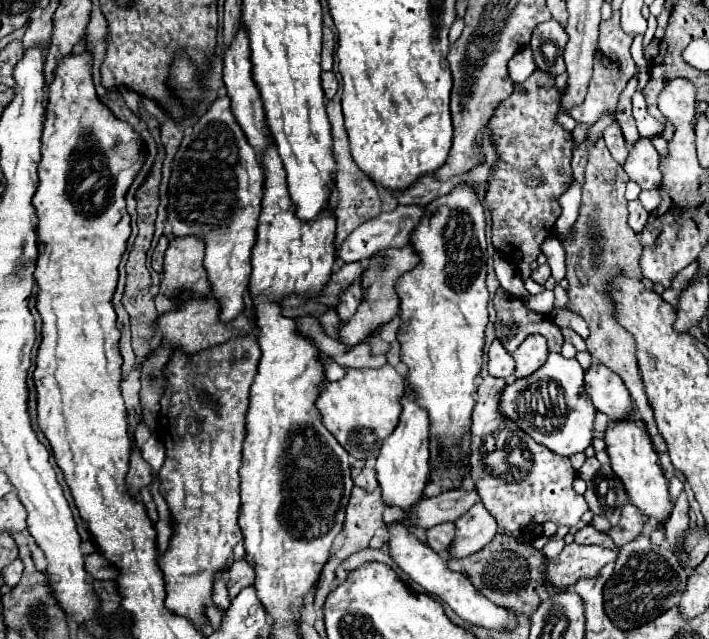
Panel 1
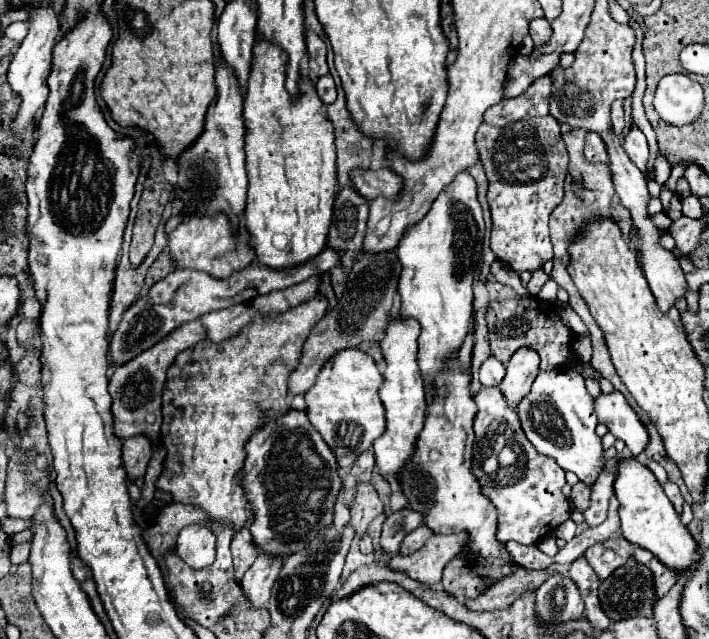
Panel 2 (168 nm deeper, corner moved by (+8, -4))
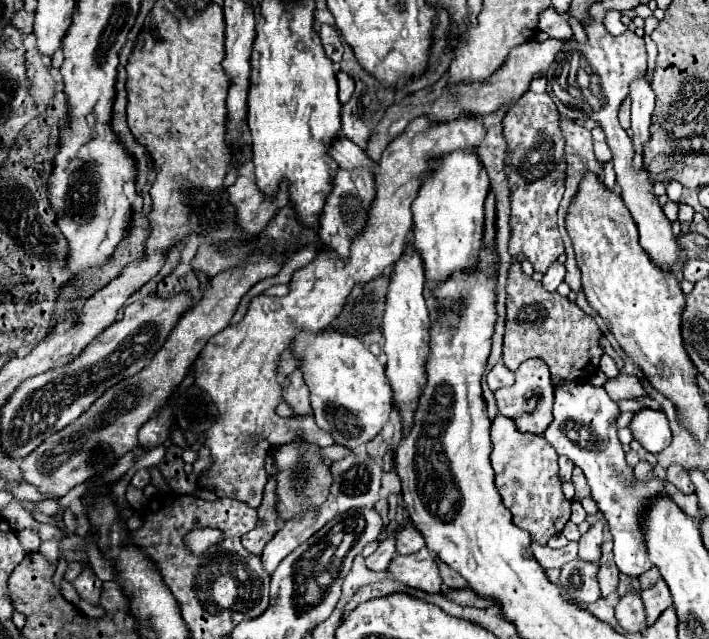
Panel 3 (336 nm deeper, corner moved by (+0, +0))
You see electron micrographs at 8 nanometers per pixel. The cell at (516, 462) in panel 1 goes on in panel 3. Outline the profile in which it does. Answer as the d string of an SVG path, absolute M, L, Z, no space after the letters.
M500 412L492 420L490 432L494 450L492 450L492 468L496 472L496 486L504 500L504 506L512 512L512 522L530 532L532 540L546 544L550 536L562 532L570 520L570 500L564 498L562 482L558 476L558 454L548 446L548 442L532 432L520 432L512 418L502 416Z

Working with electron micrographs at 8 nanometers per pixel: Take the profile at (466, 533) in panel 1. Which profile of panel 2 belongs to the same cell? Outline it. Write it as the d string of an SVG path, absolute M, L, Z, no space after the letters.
M464 532L432 536L426 542L426 546L416 550L416 554L392 556L388 568L402 572L420 584L438 586L444 566L464 550L466 540L468 540L468 534L464 534Z

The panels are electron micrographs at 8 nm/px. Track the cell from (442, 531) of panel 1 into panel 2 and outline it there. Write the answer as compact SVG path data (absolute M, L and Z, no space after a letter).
M418 526L414 532L410 532L402 544L400 544L400 554L412 554L416 550L420 550L424 546L424 540L428 540L432 536L432 530L426 526Z

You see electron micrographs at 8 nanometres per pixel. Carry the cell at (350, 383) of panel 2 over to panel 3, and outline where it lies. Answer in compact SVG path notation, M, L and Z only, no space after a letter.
M324 330L316 334L298 334L292 342L294 354L302 360L300 370L304 372L304 380L310 388L310 402L314 410L316 424L326 430L336 444L342 444L350 450L356 450L370 442L384 428L390 412L392 412L392 388L384 376L384 366L378 358L354 336L336 334L334 330Z

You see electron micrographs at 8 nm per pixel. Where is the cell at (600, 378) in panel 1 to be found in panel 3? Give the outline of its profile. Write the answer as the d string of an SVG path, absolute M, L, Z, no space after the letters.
M642 408L634 412L630 430L634 440L638 440L642 448L648 450L650 454L658 454L660 450L664 450L672 438L666 414L652 408Z

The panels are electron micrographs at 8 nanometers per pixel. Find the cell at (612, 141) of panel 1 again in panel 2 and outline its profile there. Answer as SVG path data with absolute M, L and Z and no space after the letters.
M594 132L586 134L586 148L584 154L590 162L608 162L608 154L606 154L606 146L602 142L600 136L596 136Z

